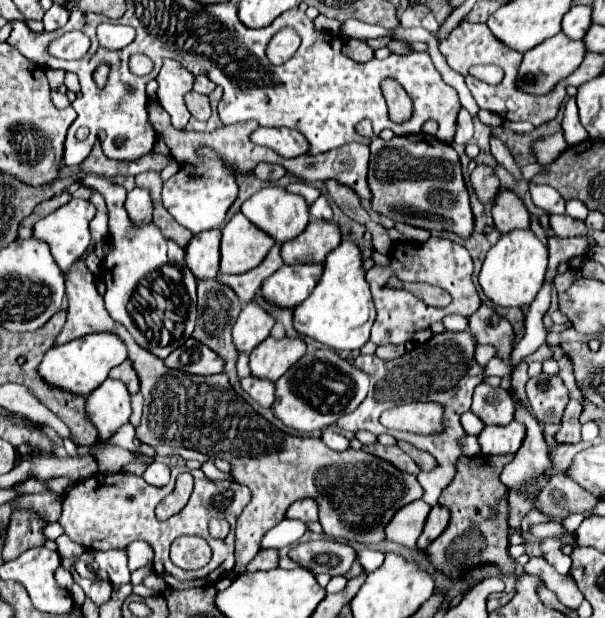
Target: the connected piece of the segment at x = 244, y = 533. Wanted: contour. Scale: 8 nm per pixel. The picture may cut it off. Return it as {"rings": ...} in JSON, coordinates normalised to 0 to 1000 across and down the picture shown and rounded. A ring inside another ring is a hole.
{"rings":[[[127,421],[114,437],[104,440],[107,447],[107,476],[111,476],[111,521],[94,544],[91,557],[111,557],[131,544],[150,540],[150,537],[190,537],[200,544],[213,566],[213,583],[223,586],[223,599],[230,602],[233,615],[233,634],[240,641],[240,657],[236,657],[236,676],[233,686],[226,689],[223,709],[230,709],[236,718],[260,722],[260,718],[276,718],[276,722],[302,722],[302,725],[319,725],[326,731],[336,731],[349,741],[369,741],[382,751],[382,767],[388,780],[405,783],[418,806],[398,828],[392,841],[392,887],[388,887],[388,906],[392,913],[412,913],[421,896],[428,893],[428,877],[438,867],[445,854],[451,854],[471,838],[474,822],[494,806],[521,806],[527,816],[527,845],[534,851],[534,861],[540,867],[567,871],[567,874],[587,874],[597,880],[623,880],[636,871],[633,854],[646,841],[646,835],[666,822],[669,816],[693,809],[699,803],[699,790],[689,780],[686,767],[666,764],[643,751],[640,744],[630,744],[617,735],[607,735],[600,728],[567,728],[554,731],[537,722],[531,709],[494,709],[464,699],[458,689],[445,686],[435,673],[428,673],[392,634],[382,628],[379,612],[372,605],[352,605],[352,608],[319,608],[306,605],[296,599],[283,599],[269,589],[266,579],[253,576],[250,570],[236,566],[223,550],[213,544],[213,537],[183,511],[174,505],[170,495],[170,479],[164,479],[157,466],[154,443],[144,437],[140,421]]]}

